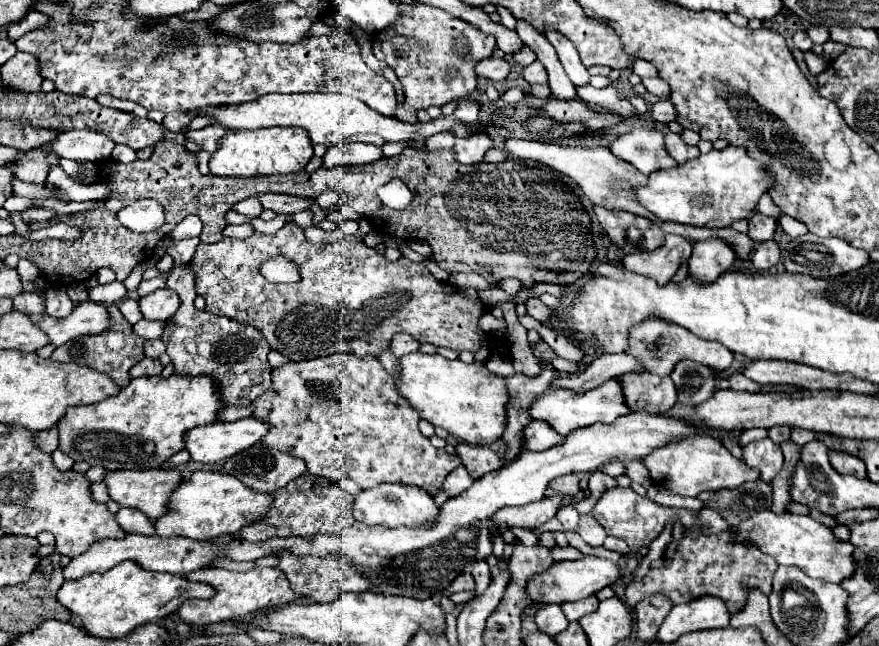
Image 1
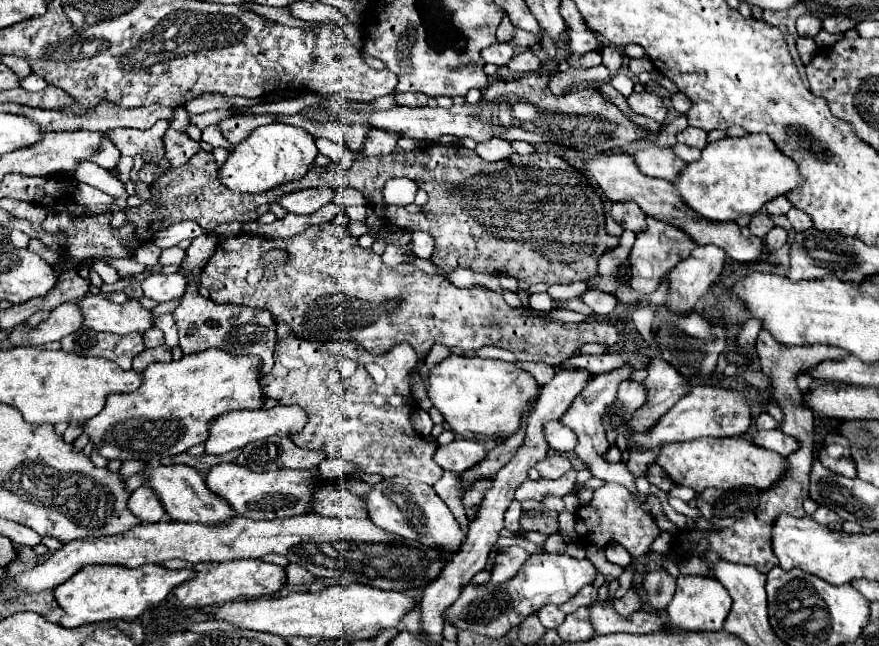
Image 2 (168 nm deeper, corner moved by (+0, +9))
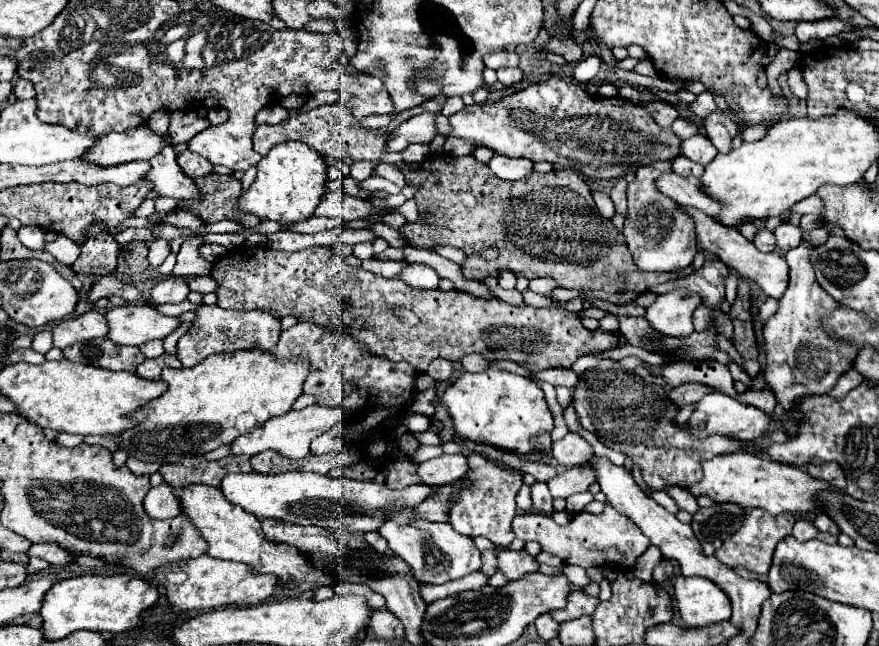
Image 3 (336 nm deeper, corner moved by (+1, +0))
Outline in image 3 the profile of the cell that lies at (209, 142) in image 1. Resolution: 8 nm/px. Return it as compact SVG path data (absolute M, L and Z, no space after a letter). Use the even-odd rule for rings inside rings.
M439 94L433 100L423 102L419 108L413 108L413 110L407 110L407 112L399 114L387 126L387 130L367 130L367 128L359 126L357 118L345 108L345 104L333 102L333 104L325 104L325 106L313 108L309 112L291 114L287 120L283 120L281 124L275 124L275 126L259 126L255 130L255 134L253 134L253 148L255 148L255 152L259 152L261 156L265 156L273 146L277 146L281 142L297 140L297 142L303 142L303 144L315 148L323 156L331 154L333 158L337 158L339 162L343 162L347 166L351 166L353 162L359 162L359 160L367 160L367 162L379 164L383 160L385 152L387 152L387 136L389 136L389 132L393 132L401 122L405 122L407 118L411 118L411 116L415 116L419 112L441 112L443 104L445 104L445 96Z

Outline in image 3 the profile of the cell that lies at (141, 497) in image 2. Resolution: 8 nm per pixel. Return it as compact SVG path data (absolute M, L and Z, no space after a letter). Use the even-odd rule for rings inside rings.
M169 484L151 488L145 496L145 512L151 518L175 518L181 514L181 502Z

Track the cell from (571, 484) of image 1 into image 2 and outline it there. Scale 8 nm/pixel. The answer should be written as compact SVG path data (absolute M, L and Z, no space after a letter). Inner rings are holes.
M548 455L544 461L540 461L536 465L536 469L540 471L540 475L544 479L560 479L560 475L564 475L564 471L572 469L572 463L564 457L564 455Z

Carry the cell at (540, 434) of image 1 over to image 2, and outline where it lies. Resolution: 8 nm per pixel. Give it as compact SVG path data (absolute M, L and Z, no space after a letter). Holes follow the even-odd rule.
M560 421L544 423L544 437L546 437L550 449L556 453L574 451L574 447L576 447L576 435L568 427L564 427Z

